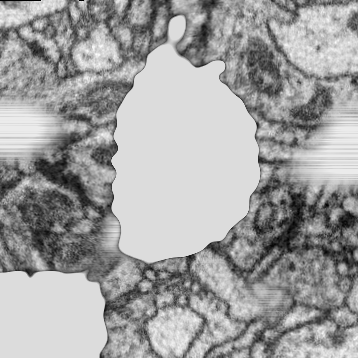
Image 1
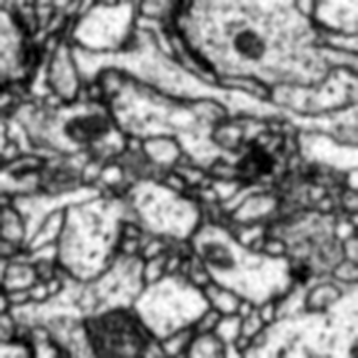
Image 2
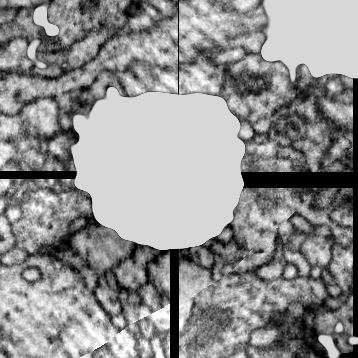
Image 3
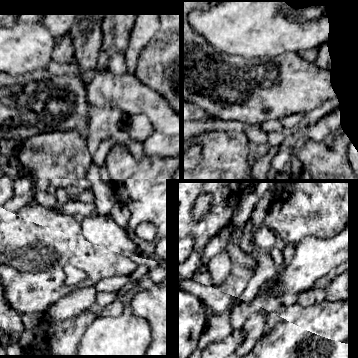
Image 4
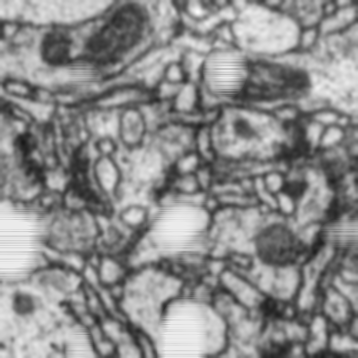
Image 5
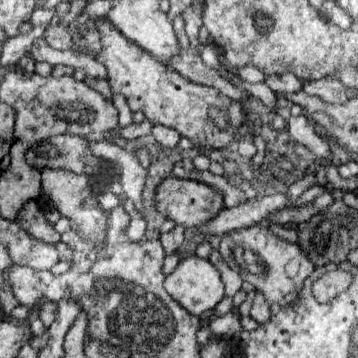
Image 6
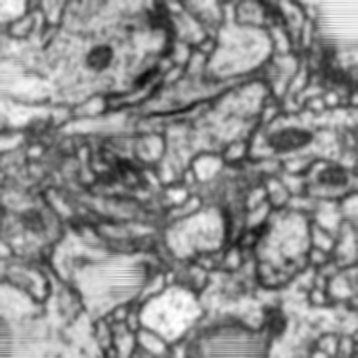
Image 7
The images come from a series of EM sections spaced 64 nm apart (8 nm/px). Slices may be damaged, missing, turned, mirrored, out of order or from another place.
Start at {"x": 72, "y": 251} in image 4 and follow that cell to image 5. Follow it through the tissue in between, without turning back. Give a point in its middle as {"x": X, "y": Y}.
{"x": 278, "y": 246}

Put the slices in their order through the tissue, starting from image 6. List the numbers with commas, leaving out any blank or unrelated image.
6, 7, 2, 3, 1, 5, 4

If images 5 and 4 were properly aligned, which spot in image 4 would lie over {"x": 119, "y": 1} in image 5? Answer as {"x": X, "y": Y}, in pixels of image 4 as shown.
{"x": 207, "y": 40}

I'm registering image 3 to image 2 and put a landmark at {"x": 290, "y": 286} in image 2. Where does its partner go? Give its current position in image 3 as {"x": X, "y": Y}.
{"x": 64, "y": 262}

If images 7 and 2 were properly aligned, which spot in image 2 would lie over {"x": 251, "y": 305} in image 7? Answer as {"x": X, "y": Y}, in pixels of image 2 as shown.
{"x": 104, "y": 292}

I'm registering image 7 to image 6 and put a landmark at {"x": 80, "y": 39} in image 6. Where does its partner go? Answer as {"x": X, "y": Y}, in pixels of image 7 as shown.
{"x": 293, "y": 69}

